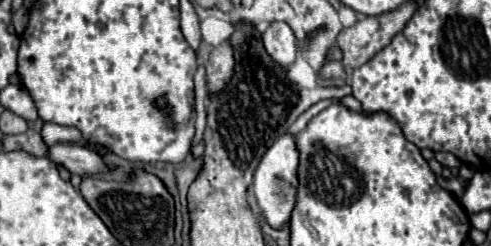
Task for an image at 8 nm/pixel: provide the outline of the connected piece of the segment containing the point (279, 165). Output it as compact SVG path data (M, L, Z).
M285 134L281 138L277 138L273 142L273 146L265 152L261 164L257 166L255 170L255 196L257 196L257 202L259 202L259 208L265 216L265 220L273 226L273 228L279 228L283 224L289 222L289 214L293 210L293 204L295 204L295 190L297 190L297 150L295 150L295 138Z

